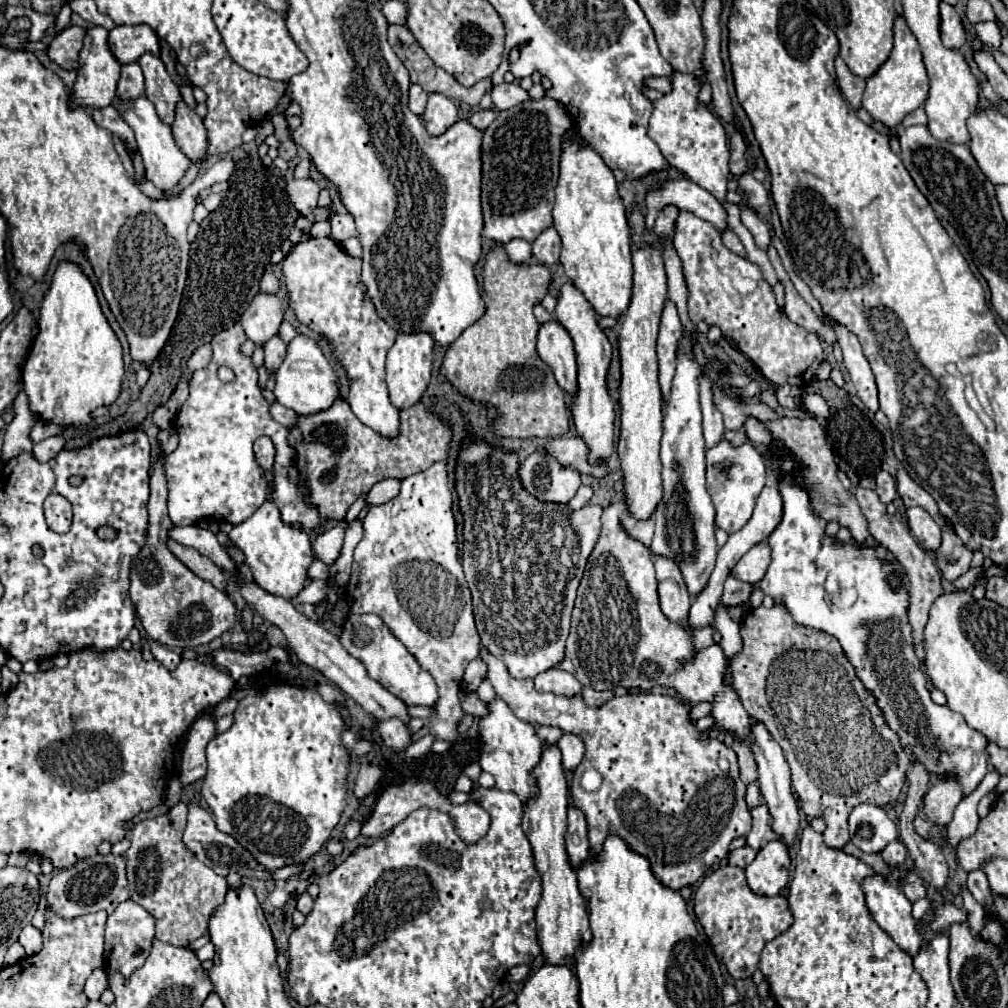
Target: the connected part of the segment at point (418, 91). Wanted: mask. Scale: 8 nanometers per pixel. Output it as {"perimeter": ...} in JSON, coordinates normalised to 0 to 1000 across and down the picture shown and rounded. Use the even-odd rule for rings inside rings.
{"perimeter":[[[408,84],[406,88],[406,108],[412,112],[412,114],[418,114],[422,110],[422,104],[424,104],[424,92],[416,86],[416,84]]]}

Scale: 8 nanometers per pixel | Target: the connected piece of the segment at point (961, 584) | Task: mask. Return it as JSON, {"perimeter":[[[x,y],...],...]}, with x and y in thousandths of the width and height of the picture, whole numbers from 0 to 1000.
{"perimeter":[[[963,563],[959,568],[955,568],[951,574],[947,574],[947,576],[945,576],[945,580],[947,580],[947,584],[949,584],[949,586],[963,584],[963,582],[969,578],[969,574],[971,574],[971,572],[975,572],[975,563]]]}

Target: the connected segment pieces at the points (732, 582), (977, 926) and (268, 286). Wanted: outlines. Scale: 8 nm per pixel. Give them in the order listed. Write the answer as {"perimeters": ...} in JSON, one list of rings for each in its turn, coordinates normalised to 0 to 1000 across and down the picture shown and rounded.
{"perimeters":[[[[723,570],[721,576],[719,576],[715,598],[721,600],[721,602],[725,602],[725,600],[737,600],[737,598],[743,596],[747,584],[749,584],[749,580],[737,578],[737,576],[733,576],[733,574],[729,574],[729,572]]],[[[953,878],[953,890],[955,890],[955,902],[959,906],[959,918],[963,920],[963,926],[967,928],[967,932],[973,932],[973,924],[975,924],[975,914],[977,914],[977,904],[975,900],[965,892],[965,888],[959,884],[957,878]]],[[[263,271],[261,277],[259,277],[259,291],[267,291],[267,293],[271,293],[271,291],[275,291],[277,283],[279,283],[277,275],[273,275],[271,271]]]]}

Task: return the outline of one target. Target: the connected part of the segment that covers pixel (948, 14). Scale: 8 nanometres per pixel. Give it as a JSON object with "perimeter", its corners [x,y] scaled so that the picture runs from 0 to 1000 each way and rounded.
{"perimeter":[[[934,1],[932,5],[934,11],[934,23],[932,23],[932,31],[934,31],[934,41],[939,49],[951,49],[957,45],[957,29],[955,23],[951,19],[951,13]]]}

